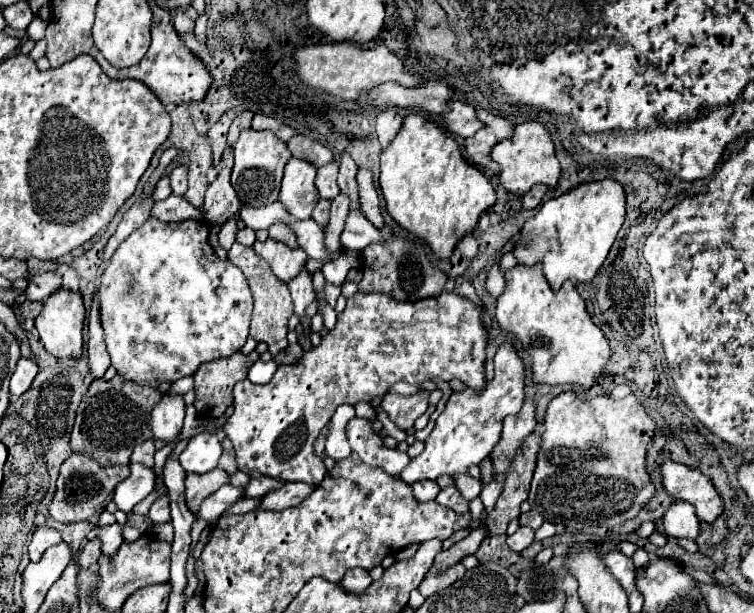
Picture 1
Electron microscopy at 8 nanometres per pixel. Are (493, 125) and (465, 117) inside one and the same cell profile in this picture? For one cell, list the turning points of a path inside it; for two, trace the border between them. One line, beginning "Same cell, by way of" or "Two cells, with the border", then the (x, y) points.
Two cells, with the border (465, 139), (474, 136), (482, 128), (482, 122), (478, 119), (476, 113), (477, 109)

